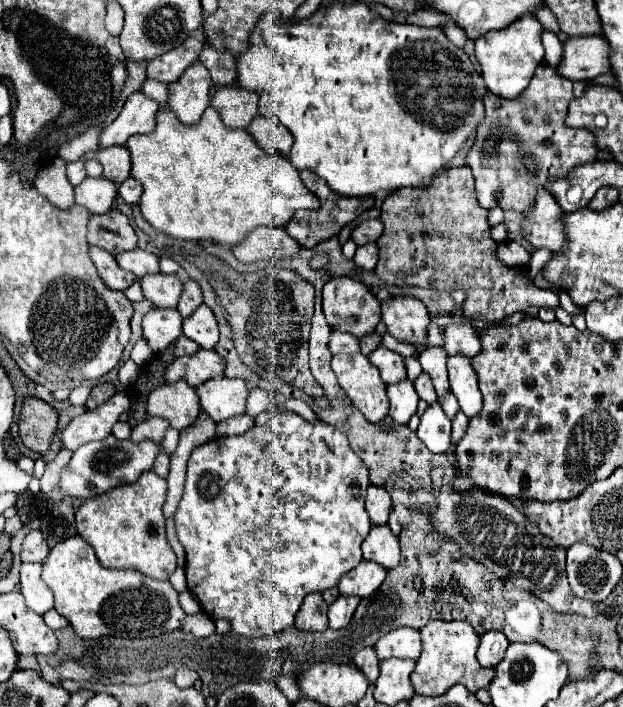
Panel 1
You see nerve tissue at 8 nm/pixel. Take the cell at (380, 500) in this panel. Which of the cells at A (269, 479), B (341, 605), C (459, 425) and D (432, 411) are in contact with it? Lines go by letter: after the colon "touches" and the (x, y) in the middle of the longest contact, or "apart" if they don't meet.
A: touches (364, 506)
B: apart
C: apart
D: apart

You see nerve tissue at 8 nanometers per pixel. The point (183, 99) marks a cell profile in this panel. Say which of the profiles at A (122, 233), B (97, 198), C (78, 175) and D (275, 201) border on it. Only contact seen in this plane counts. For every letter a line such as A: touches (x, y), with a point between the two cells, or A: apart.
A: apart
B: apart
C: apart
D: touches (182, 121)

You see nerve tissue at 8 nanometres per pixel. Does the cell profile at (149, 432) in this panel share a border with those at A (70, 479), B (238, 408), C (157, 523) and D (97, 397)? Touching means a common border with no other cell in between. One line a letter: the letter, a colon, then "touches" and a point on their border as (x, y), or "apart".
A: touches (144, 439)
B: apart
C: apart
D: apart

